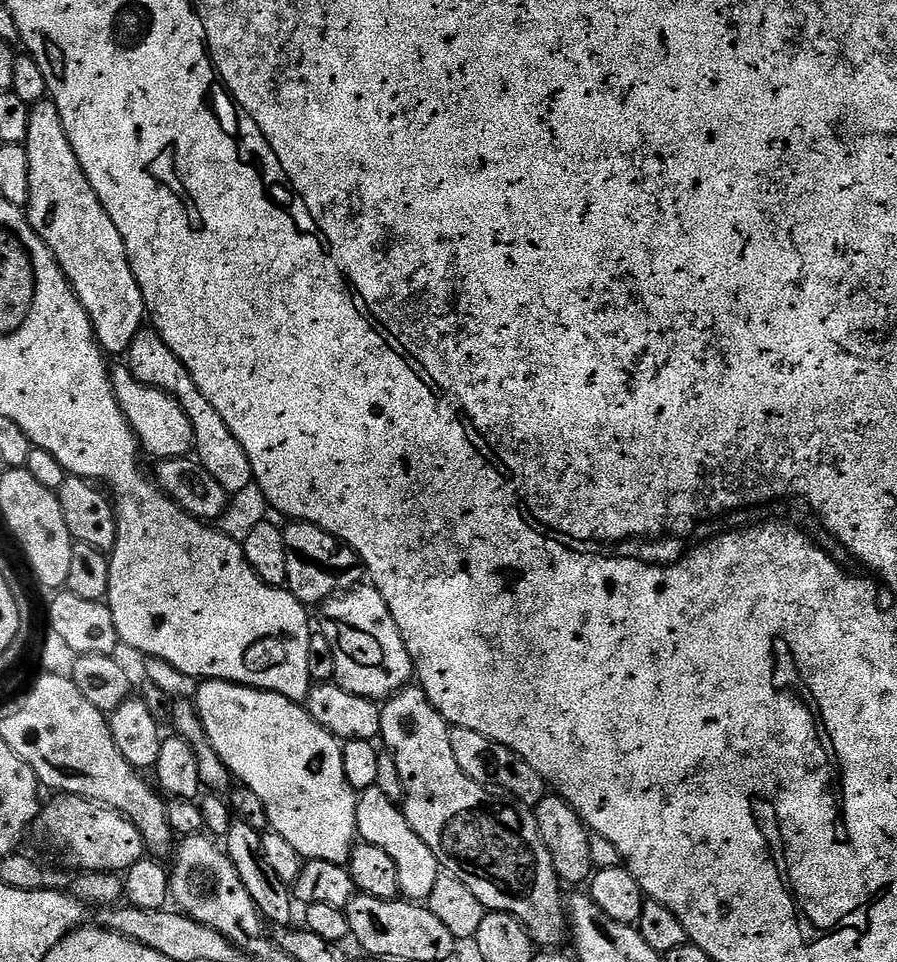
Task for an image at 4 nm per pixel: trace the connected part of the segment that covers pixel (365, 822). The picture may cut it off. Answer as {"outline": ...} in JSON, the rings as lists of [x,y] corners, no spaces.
{"outline":[[[378,787],[368,788],[361,791],[356,797],[356,831],[359,839],[370,846],[378,846],[378,850],[386,850],[386,854],[394,862],[394,870],[398,870],[398,886],[400,887],[400,896],[403,899],[413,902],[426,902],[430,898],[430,890],[434,890],[434,881],[437,880],[441,866],[438,858],[434,858],[434,850],[414,834],[414,826],[404,816],[404,809],[399,803],[386,794]]]}

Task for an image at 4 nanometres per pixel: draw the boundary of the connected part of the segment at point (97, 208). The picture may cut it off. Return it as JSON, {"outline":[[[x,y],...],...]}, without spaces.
{"outline":[[[43,98],[37,104],[30,107],[30,134],[24,141],[24,149],[30,158],[30,198],[26,215],[30,226],[46,242],[46,246],[54,254],[62,274],[70,282],[75,290],[78,302],[86,310],[86,314],[92,323],[92,329],[96,331],[96,341],[105,353],[123,357],[127,353],[130,342],[140,329],[146,324],[146,309],[142,290],[134,278],[134,270],[128,261],[126,246],[122,242],[122,234],[110,222],[110,214],[98,202],[98,194],[90,186],[74,150],[70,146],[70,138],[66,138],[66,130],[62,126],[62,114],[58,114],[58,106],[51,98]]]}

